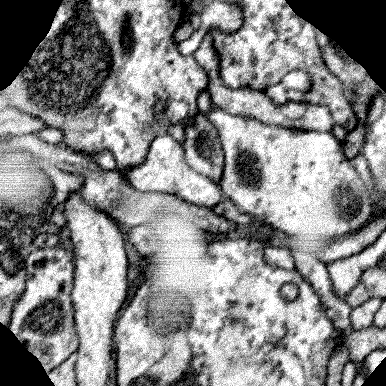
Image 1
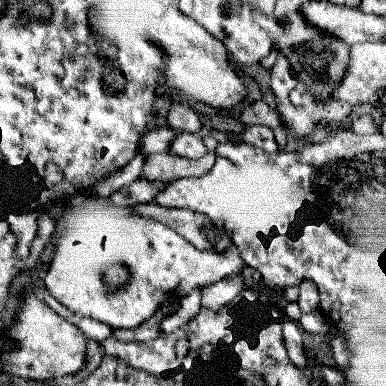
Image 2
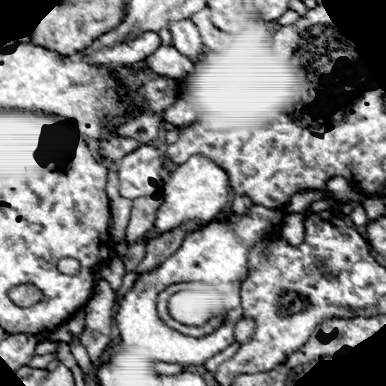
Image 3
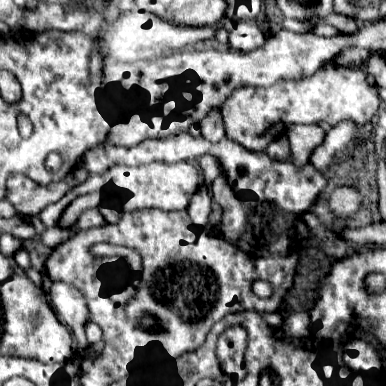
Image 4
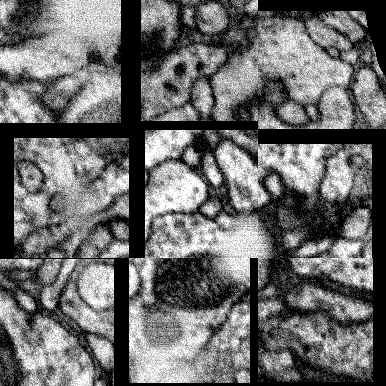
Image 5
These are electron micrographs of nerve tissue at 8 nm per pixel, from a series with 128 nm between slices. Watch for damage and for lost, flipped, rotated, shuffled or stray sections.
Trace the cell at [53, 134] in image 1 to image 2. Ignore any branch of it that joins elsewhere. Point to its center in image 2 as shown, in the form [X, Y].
[362, 127]

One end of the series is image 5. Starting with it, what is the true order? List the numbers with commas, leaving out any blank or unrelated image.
5, 4, 3, 2, 1

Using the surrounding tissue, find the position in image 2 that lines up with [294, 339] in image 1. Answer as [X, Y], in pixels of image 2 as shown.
[21, 147]

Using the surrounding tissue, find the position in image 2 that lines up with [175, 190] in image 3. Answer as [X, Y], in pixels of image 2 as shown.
[181, 179]

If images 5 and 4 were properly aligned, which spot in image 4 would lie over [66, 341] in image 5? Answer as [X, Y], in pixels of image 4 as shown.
[49, 309]

